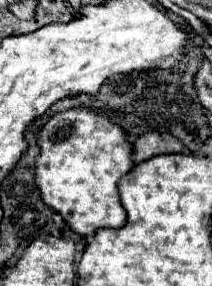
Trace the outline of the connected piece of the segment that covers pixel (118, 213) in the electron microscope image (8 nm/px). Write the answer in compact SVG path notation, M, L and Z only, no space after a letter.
M68 109L64 113L56 113L54 117L50 117L50 121L38 133L38 145L40 157L36 161L36 181L42 193L42 201L50 205L54 211L58 211L72 227L72 231L76 231L82 237L88 237L102 227L120 229L122 225L126 225L128 217L120 203L118 181L134 167L134 147L126 139L126 131L120 125L112 123L110 119L92 109Z

